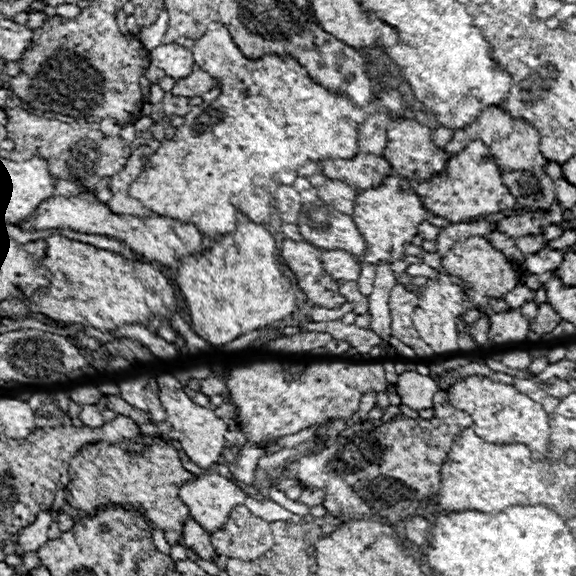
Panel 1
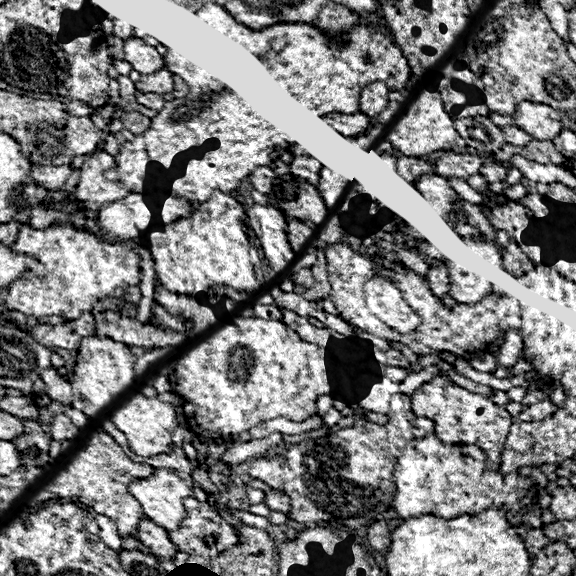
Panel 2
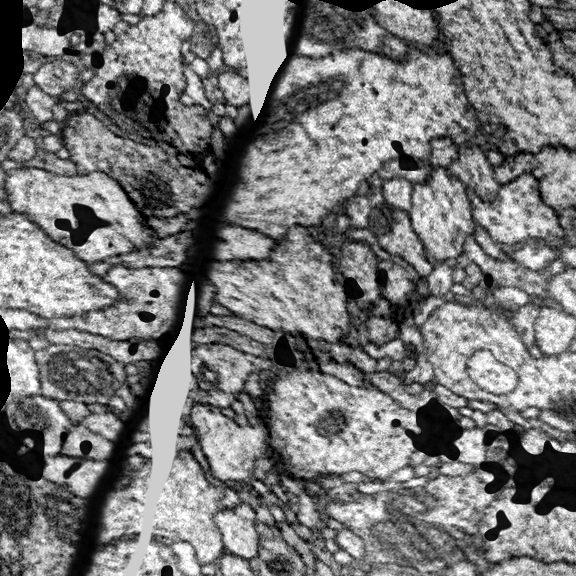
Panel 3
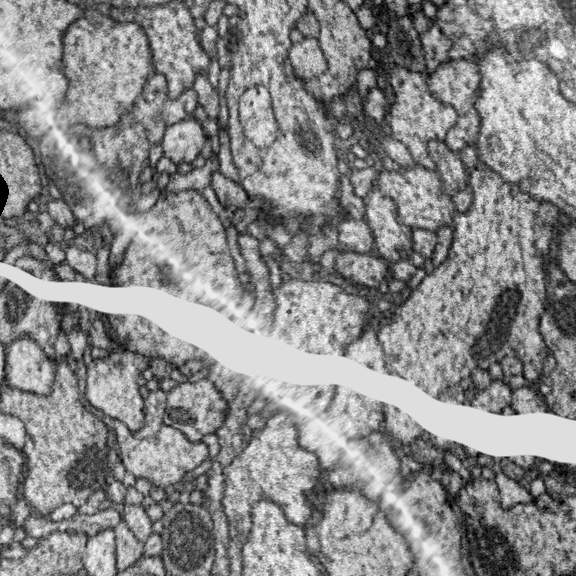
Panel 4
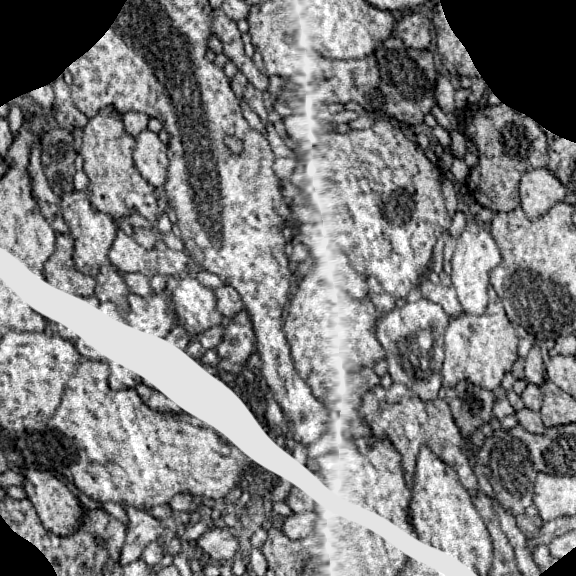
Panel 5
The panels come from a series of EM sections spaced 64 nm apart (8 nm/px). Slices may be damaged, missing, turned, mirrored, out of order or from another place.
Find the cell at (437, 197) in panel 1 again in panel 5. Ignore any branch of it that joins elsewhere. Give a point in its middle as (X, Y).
(93, 231)

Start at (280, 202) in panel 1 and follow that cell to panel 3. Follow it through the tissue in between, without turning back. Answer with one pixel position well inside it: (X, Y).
(358, 208)

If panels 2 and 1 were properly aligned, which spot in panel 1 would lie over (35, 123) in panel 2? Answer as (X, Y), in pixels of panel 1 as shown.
(69, 144)

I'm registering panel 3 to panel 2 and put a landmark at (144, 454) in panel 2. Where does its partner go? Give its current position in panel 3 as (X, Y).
(227, 480)

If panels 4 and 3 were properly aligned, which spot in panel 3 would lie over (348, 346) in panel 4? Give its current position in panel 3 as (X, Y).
(261, 262)

